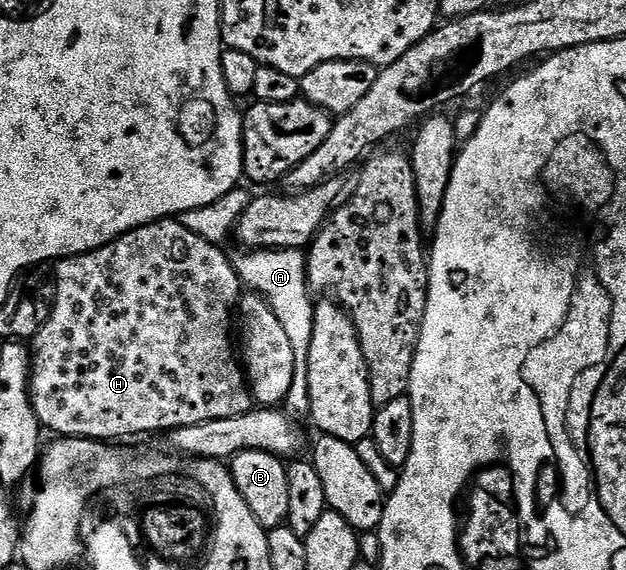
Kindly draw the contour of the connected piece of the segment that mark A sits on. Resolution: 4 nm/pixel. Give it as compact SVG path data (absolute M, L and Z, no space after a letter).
M256 249L253 251L242 251L239 252L239 254L239 257L236 257L236 268L238 270L239 279L242 280L243 286L245 286L249 292L257 293L258 296L263 297L264 300L266 300L268 307L272 307L272 311L276 315L276 319L280 319L280 324L284 326L284 332L288 334L288 340L292 343L292 355L296 355L296 367L294 368L294 374L292 375L292 387L286 396L286 400L284 402L285 408L294 415L299 415L298 413L302 413L302 415L309 414L310 396L308 395L308 347L312 347L312 323L314 322L314 307L316 301L315 298L310 298L310 296L312 296L312 290L306 276L306 253L300 249Z

